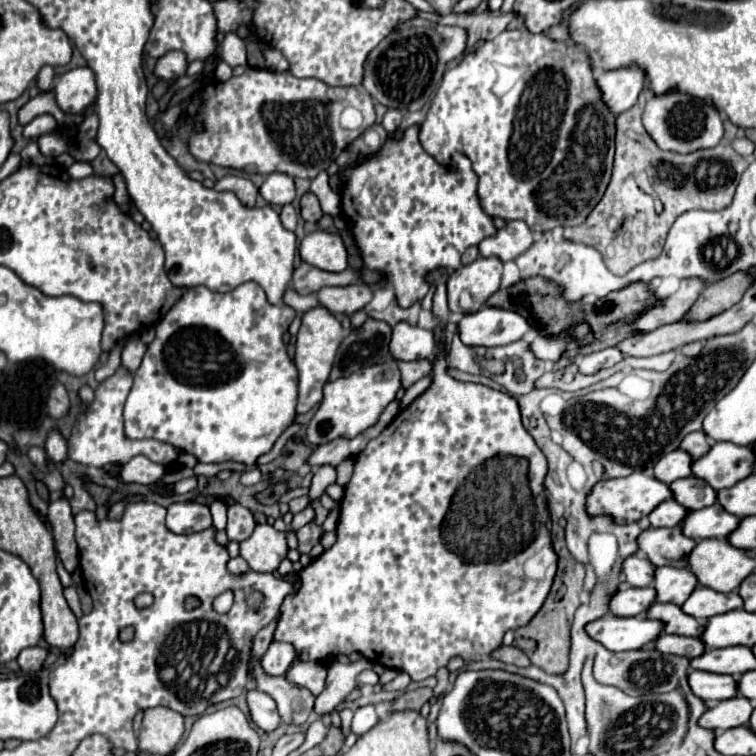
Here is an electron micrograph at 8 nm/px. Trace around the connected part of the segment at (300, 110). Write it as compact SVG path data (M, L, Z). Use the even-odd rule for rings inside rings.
M246 68L242 76L232 76L226 82L214 80L206 86L202 96L204 132L194 134L190 128L190 120L180 122L178 126L178 132L188 136L192 156L200 162L236 168L248 174L284 172L288 176L314 178L318 172L326 170L330 162L334 162L334 158L376 120L372 98L362 86L328 86L318 78L296 78L290 72L272 72L264 68ZM348 106L354 106L364 114L364 122L358 130L344 130L340 126L340 114Z

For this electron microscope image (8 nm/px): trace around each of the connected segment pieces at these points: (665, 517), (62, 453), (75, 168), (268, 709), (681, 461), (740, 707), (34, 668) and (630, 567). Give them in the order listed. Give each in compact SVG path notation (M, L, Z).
M674 498L664 500L660 506L656 506L656 510L652 510L652 514L648 514L648 520L654 528L662 528L662 526L678 526L684 516L688 514L688 510L684 506L680 506Z
M50 432L46 440L46 454L52 462L60 462L66 458L66 440L60 436L60 432Z
M76 162L76 164L72 164L72 166L68 168L68 174L70 174L72 178L86 178L86 176L92 174L92 166L90 166L88 162Z
M252 688L248 692L248 708L250 708L252 722L258 728L262 728L264 732L272 732L282 724L282 718L276 710L276 702L268 694L264 694L256 688Z
M674 450L672 454L664 454L654 464L654 478L660 482L666 482L666 484L670 484L678 478L688 478L688 476L692 476L690 462L692 462L692 456L686 454L684 450Z
M734 696L734 698L718 702L718 706L714 706L714 708L708 708L700 716L698 724L702 728L710 728L710 730L728 730L728 728L744 726L744 724L748 724L752 710L754 708L748 698Z
M32 646L32 648L26 648L26 650L20 652L18 664L24 672L38 672L38 670L42 670L42 666L46 662L46 656L48 656L46 648Z
M632 554L622 562L622 576L628 586L650 586L654 566L644 554Z

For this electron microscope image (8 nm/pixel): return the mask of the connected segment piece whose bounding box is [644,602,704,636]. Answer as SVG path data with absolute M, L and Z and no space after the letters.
M654 602L644 614L648 618L652 618L652 620L664 622L664 632L666 634L698 636L704 630L704 626L696 618L684 614L680 610L680 606L676 606L676 604L660 604L660 602Z

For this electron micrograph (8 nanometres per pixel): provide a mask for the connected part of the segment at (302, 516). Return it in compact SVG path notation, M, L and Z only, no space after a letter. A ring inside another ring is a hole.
M308 506L306 510L302 510L302 512L298 512L298 514L294 516L294 520L292 520L292 524L290 524L290 530L296 532L298 528L302 528L304 524L308 524L308 522L312 522L312 520L314 520L314 510Z

